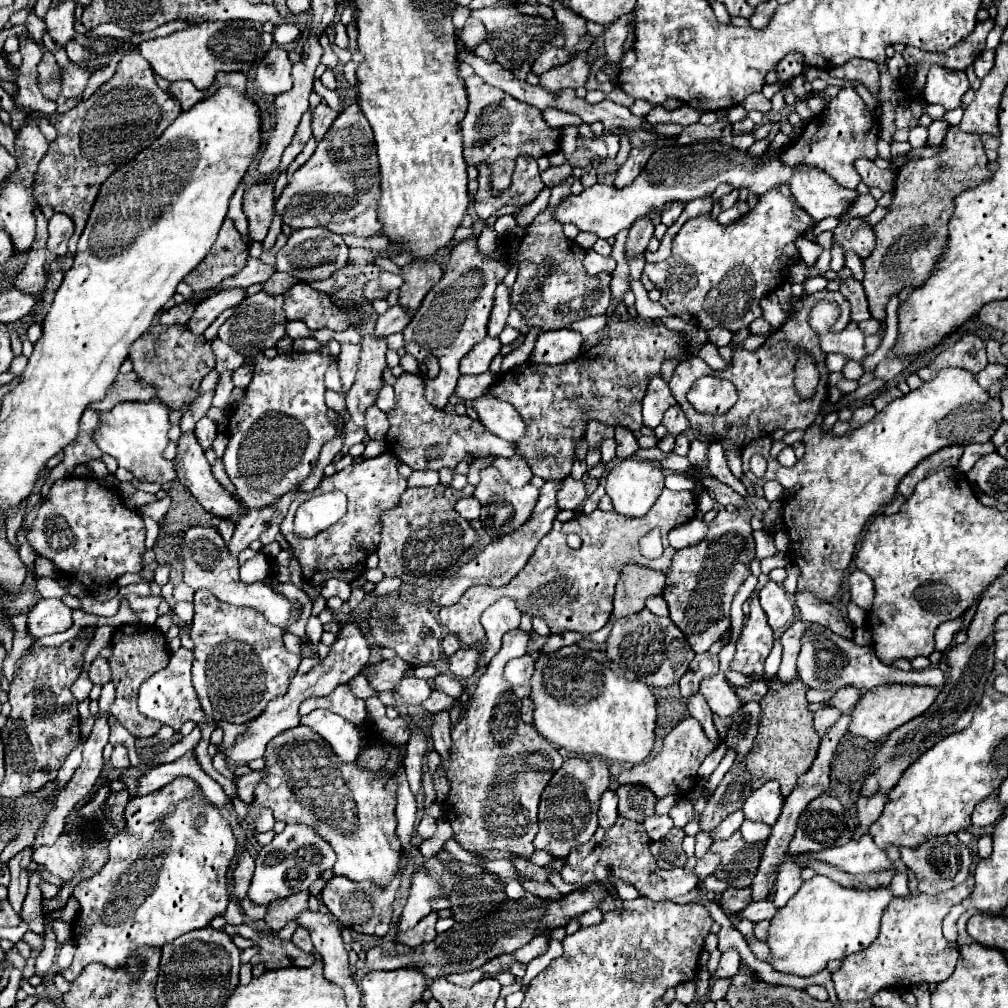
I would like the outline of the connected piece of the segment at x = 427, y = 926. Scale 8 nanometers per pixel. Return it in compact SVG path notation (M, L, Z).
M430 912L424 920L420 920L412 930L404 932L398 936L398 940L406 946L420 946L428 940L434 940L436 938L436 920L438 920L438 914L436 912Z

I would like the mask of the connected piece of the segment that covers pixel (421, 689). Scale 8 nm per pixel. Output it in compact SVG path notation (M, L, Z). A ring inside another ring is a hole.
M406 676L404 680L400 680L396 692L400 694L400 698L406 704L420 704L420 702L424 702L432 694L432 690L426 684L426 680L420 680L416 676Z

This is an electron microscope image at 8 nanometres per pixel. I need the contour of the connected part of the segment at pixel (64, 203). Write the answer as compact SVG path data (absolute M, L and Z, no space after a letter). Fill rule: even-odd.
M132 52L122 58L112 80L92 98L82 100L78 106L58 116L58 138L50 144L48 154L40 162L34 198L40 206L52 206L56 212L64 212L76 224L68 244L70 256L76 254L76 242L104 180L148 148L180 112L178 100L156 86L148 60L144 60L140 52Z

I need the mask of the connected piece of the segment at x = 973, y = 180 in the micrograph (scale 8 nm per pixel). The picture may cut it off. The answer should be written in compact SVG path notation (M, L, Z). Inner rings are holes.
M950 126L944 138L944 148L934 158L908 160L896 172L894 202L884 220L880 220L876 230L876 248L864 260L866 276L876 280L866 280L864 290L870 304L870 314L878 322L886 320L888 300L902 292L906 286L918 288L932 276L936 260L944 254L944 244L948 244L948 220L952 218L954 198L966 188L976 188L988 180L992 172L988 170L988 158L984 154L980 136L968 134L958 126Z

